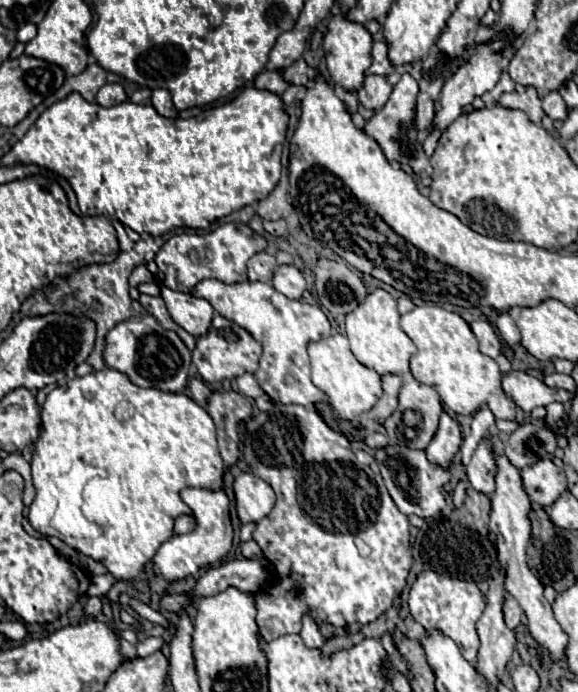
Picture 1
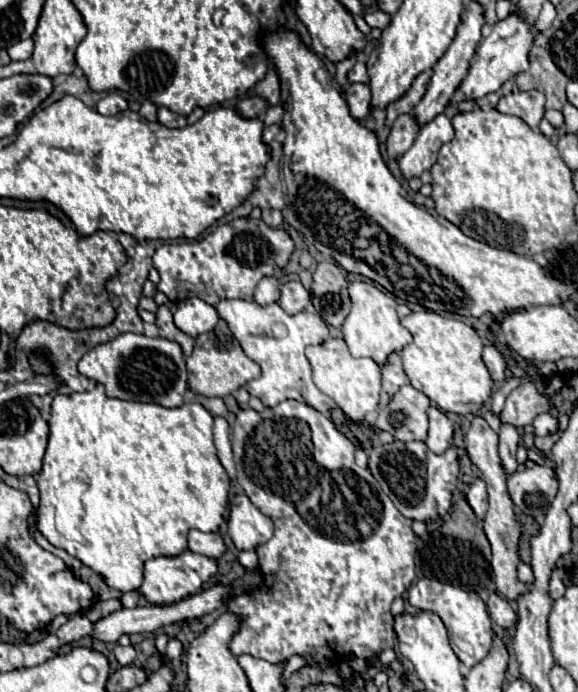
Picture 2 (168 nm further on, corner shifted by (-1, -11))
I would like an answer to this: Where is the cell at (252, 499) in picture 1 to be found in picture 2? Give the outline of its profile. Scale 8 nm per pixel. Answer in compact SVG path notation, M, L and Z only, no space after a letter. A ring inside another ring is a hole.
M237 495L229 503L229 537L239 551L251 551L267 543L273 535L273 521L265 517L247 495Z

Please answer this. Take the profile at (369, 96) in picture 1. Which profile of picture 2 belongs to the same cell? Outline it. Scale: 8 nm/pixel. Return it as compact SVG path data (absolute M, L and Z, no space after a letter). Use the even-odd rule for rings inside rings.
M351 83L345 89L345 99L347 99L351 115L355 119L369 117L369 113L371 113L371 89L369 89L369 85Z

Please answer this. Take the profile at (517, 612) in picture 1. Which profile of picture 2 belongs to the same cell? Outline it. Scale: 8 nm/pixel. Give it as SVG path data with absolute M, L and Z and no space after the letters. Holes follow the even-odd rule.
M491 593L487 599L487 609L489 609L489 617L493 623L497 623L503 629L513 629L517 625L517 615L513 611L513 607L509 605L507 599L503 599L497 593Z

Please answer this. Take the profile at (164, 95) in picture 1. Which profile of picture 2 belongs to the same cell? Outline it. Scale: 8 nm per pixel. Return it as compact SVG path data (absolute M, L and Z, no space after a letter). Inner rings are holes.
M159 107L159 121L161 121L165 127L185 127L185 125L187 125L185 115L173 113L173 111L165 109L165 107Z

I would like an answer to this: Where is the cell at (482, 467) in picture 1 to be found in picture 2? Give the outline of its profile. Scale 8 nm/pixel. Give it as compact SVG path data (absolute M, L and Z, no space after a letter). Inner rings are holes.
M481 479L471 483L471 489L467 493L467 501L477 515L477 521L483 523L483 517L487 513L487 485Z

